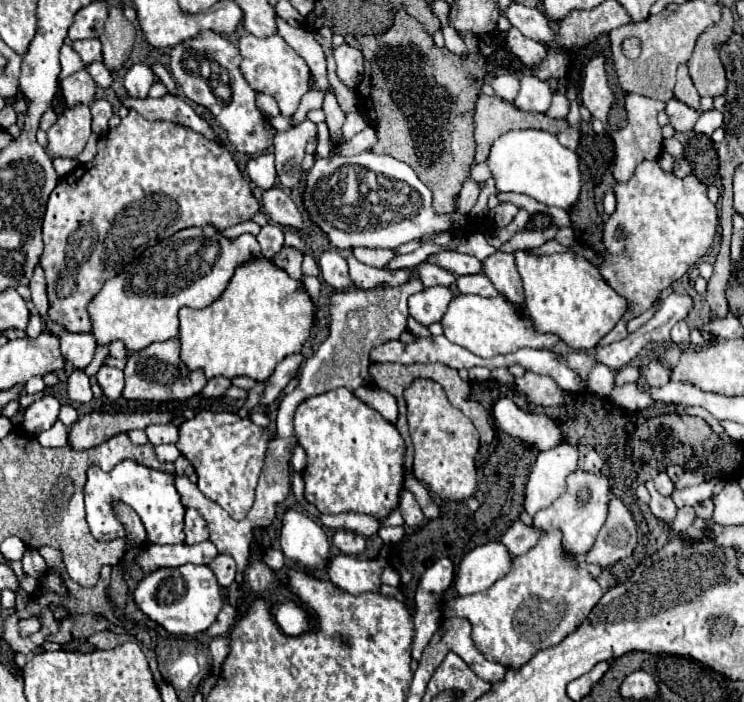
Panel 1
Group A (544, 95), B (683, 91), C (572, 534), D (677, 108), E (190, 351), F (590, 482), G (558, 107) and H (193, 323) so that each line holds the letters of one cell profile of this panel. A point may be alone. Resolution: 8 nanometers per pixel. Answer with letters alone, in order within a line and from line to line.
A
B
C F
D
E H
G

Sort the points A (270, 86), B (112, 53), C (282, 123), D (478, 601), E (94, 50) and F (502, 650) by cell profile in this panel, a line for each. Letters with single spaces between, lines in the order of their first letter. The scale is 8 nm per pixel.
A
B
C
D F
E

